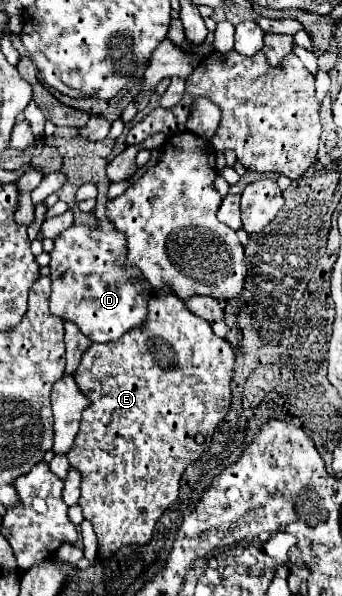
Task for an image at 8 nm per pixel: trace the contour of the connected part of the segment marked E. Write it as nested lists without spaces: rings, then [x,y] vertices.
[[[167,296],[167,298],[149,298],[149,316],[145,320],[145,324],[131,328],[125,336],[121,336],[121,340],[115,340],[113,344],[91,344],[91,348],[85,352],[85,356],[81,358],[81,364],[75,372],[77,384],[79,388],[91,398],[91,406],[83,412],[81,418],[81,428],[75,436],[75,444],[73,448],[67,452],[69,464],[73,468],[79,468],[83,474],[81,480],[81,498],[79,504],[83,508],[83,516],[93,524],[93,530],[97,534],[99,540],[99,558],[107,558],[111,554],[115,554],[119,548],[123,546],[131,546],[131,544],[147,544],[151,540],[155,522],[161,518],[161,514],[165,512],[165,508],[177,498],[179,494],[179,480],[181,474],[185,472],[185,468],[189,464],[193,464],[201,452],[207,448],[213,432],[219,428],[221,420],[225,418],[227,410],[229,410],[229,400],[231,400],[231,374],[233,374],[233,362],[235,362],[235,354],[231,344],[225,338],[219,338],[213,334],[211,324],[207,320],[201,320],[197,316],[193,316],[181,298],[177,296]]]

